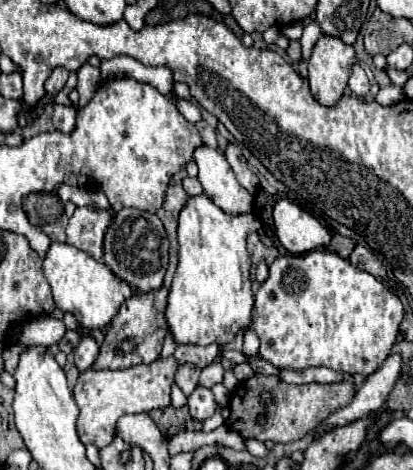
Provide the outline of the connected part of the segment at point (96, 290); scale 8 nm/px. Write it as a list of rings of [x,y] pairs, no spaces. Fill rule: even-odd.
[[[51,243],[43,259],[43,273],[51,285],[55,305],[65,313],[75,315],[79,325],[89,329],[105,329],[111,325],[123,301],[131,297],[131,285],[127,281],[119,279],[105,263],[67,243]]]

